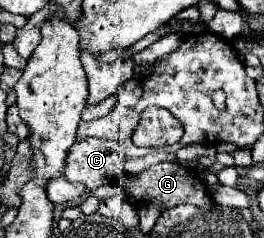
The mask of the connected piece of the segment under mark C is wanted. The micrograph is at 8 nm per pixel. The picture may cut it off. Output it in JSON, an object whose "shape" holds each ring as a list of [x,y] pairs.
{"shape":[[[86,138],[76,140],[66,158],[64,178],[70,182],[80,182],[88,190],[102,184],[116,182],[124,174],[126,154],[124,148],[114,140]]]}

